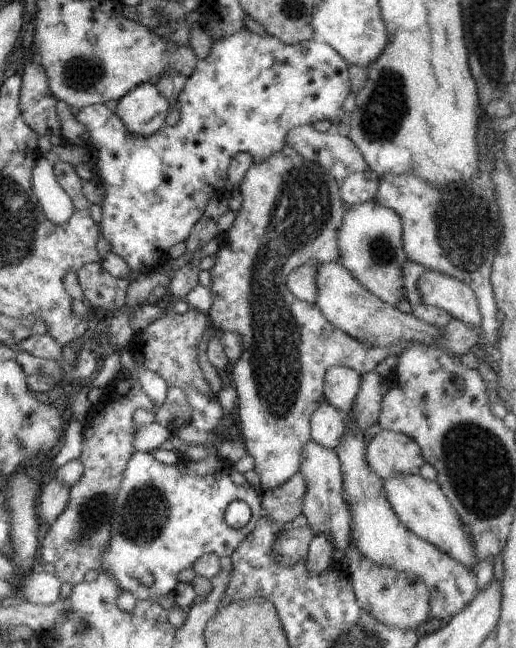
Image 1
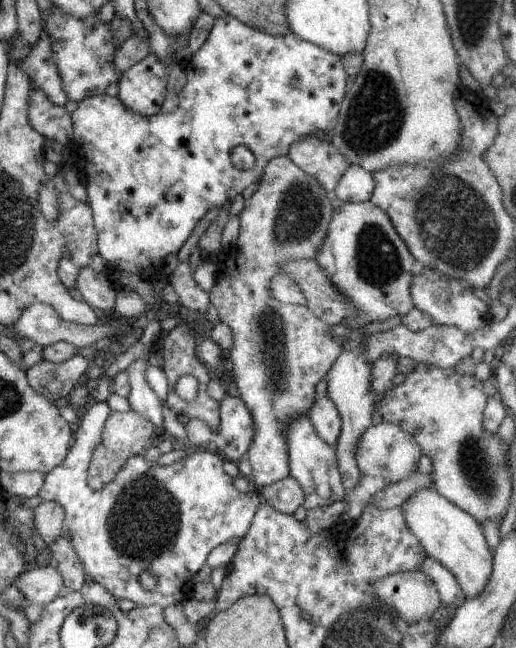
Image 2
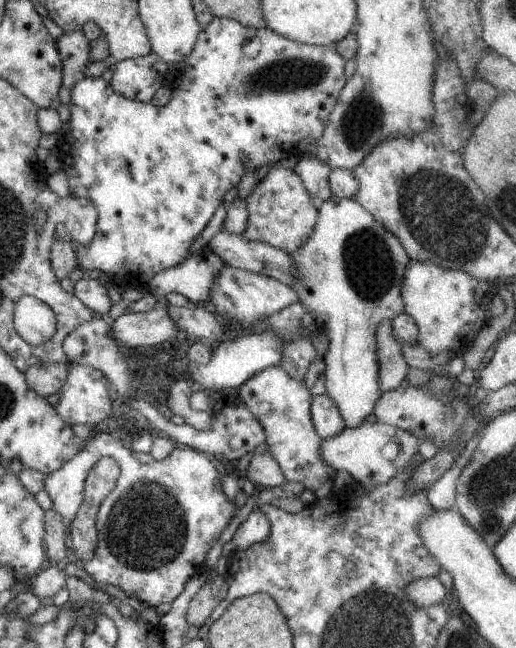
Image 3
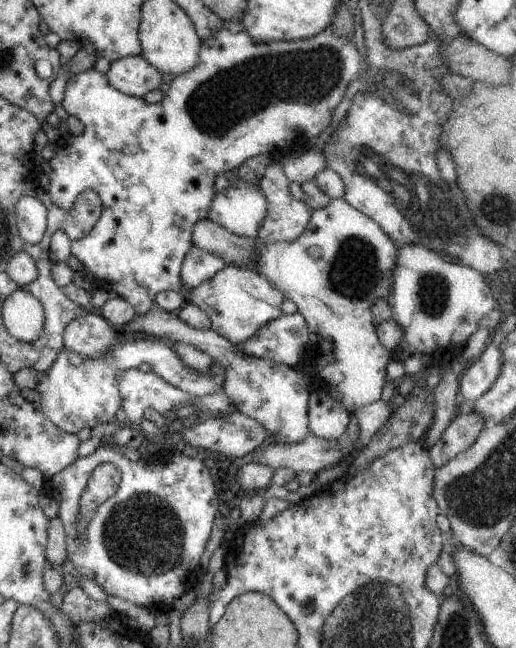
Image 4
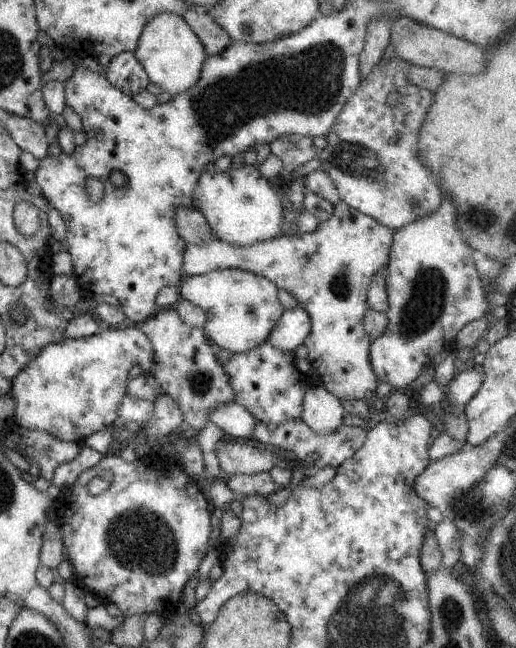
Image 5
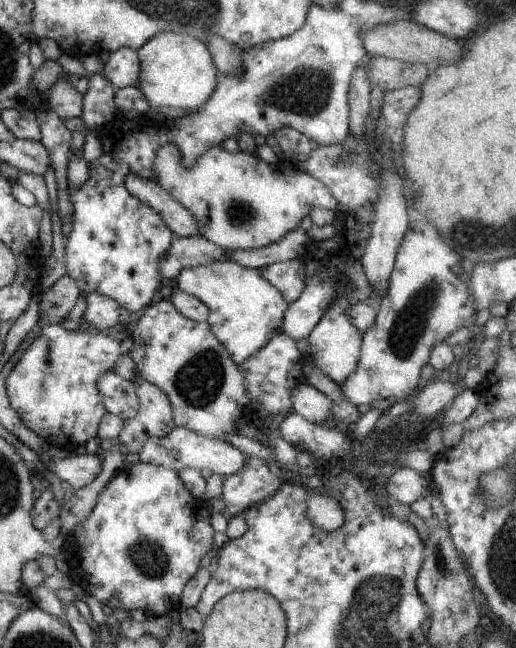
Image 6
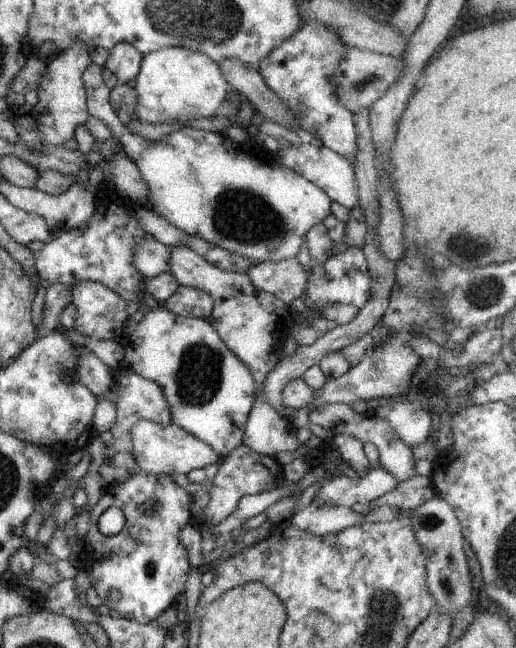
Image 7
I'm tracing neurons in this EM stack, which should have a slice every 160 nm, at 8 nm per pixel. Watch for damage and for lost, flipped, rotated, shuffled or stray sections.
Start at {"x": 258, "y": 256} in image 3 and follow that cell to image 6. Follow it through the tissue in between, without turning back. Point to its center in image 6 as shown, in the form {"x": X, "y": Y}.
{"x": 179, "y": 219}

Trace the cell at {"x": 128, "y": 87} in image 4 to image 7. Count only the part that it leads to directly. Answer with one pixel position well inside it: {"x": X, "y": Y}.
{"x": 123, "y": 61}

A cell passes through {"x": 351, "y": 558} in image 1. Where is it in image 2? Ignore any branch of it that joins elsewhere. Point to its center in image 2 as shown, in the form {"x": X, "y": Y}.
{"x": 416, "y": 598}

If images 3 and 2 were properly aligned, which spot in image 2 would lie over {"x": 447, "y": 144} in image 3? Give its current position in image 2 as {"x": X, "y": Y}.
{"x": 447, "y": 144}

